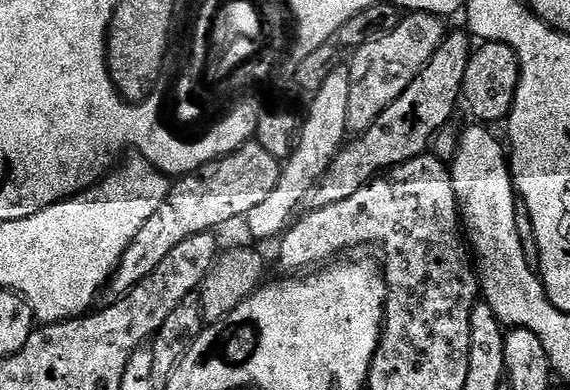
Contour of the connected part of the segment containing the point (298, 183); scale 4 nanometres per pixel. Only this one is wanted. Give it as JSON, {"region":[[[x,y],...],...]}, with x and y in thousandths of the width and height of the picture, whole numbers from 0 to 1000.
{"region":[[[588,174],[582,195],[575,195],[575,205],[568,205],[568,215],[561,215],[558,233],[542,254],[544,285],[539,287],[537,303],[533,292],[533,310],[526,323],[526,351],[509,403],[500,408],[484,482],[470,500],[470,513],[463,513],[463,523],[449,523],[449,533],[442,533],[442,544],[432,549],[428,577],[439,587],[442,608],[486,613],[525,546],[523,526],[535,508],[539,515],[546,505],[551,479],[609,362],[612,233],[612,177]]]}

